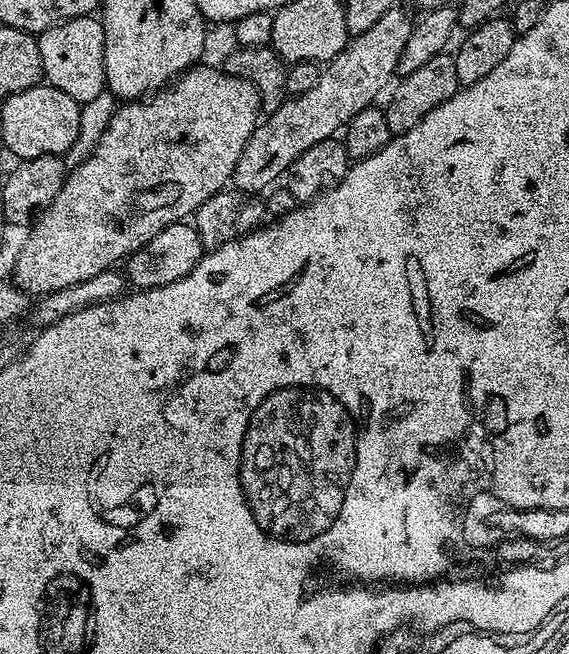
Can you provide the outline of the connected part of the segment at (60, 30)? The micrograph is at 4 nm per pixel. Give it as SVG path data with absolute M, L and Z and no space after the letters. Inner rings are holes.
M95 15L64 20L39 33L44 80L53 84L62 94L70 94L79 104L98 98L106 91L104 82L104 26Z

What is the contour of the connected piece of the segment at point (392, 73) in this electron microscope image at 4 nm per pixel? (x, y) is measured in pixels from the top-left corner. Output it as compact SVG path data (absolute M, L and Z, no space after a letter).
M402 8L390 9L378 18L378 22L374 22L374 26L370 26L370 30L360 36L352 36L348 45L321 67L318 83L311 90L285 99L278 110L267 113L257 123L238 158L238 166L234 166L232 171L231 183L241 193L264 194L279 176L281 179L287 173L303 152L310 150L310 146L333 139L348 127L358 110L371 108L379 101L376 99L380 91L384 87L387 89L396 76L402 46L406 46L406 38L410 38L412 33L413 21L408 20Z

